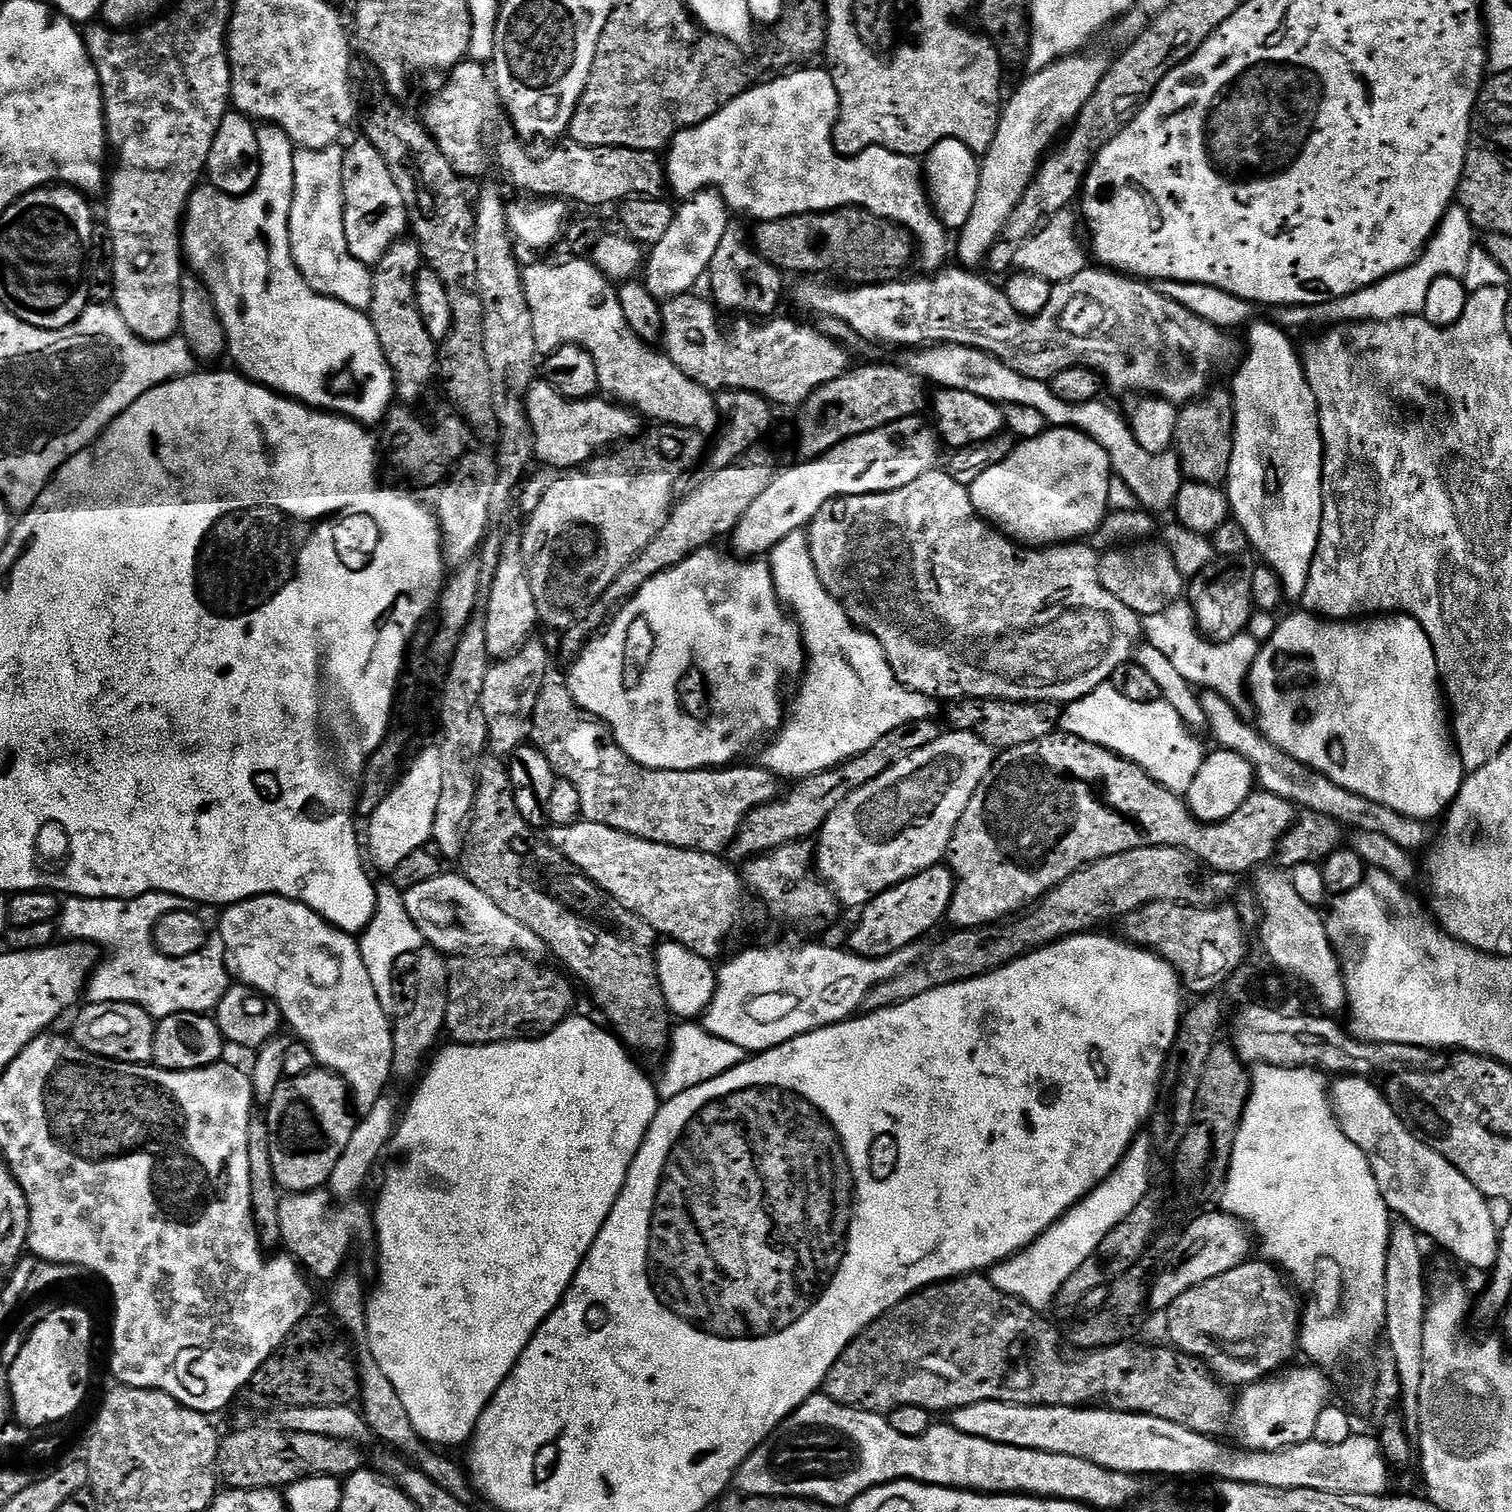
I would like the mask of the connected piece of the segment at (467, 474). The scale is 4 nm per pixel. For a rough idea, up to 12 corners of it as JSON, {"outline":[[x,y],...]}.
{"outline":[[465,451],[434,503],[444,559],[459,566],[493,519],[496,462]]}

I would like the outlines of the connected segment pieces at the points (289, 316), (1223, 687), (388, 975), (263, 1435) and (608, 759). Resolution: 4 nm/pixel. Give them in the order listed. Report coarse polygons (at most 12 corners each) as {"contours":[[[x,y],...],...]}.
{"contours":[[[292,159],[264,200],[197,187],[182,252],[248,379],[379,425],[367,311],[292,257]],[[1191,603],[1145,617],[1147,643],[1189,684],[1232,703],[1254,659],[1243,635],[1205,639]],[[376,884],[359,937],[370,982],[390,1014],[401,958],[426,944],[401,889]],[[285,1428],[225,1435],[229,1489],[284,1490],[365,1467],[354,1440]],[[545,683],[531,743],[583,819],[720,854],[777,799],[757,768],[638,766]]]}

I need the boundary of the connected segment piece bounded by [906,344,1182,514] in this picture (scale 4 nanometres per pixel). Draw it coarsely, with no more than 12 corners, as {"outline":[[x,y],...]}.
{"outline":[[924,346],[908,371],[937,389],[1030,406],[1077,428],[1149,513],[1173,507],[1175,451],[1147,452],[1108,404],[1063,401],[977,348]]}

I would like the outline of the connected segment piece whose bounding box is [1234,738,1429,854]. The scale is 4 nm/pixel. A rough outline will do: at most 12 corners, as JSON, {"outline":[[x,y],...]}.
{"outline":[[1269,740],[1234,748],[1267,791],[1413,854],[1425,821],[1338,786]]}

